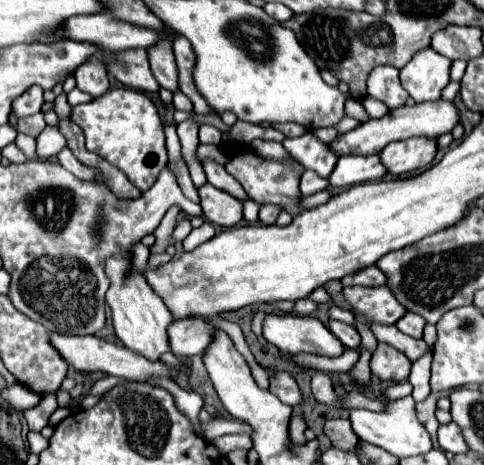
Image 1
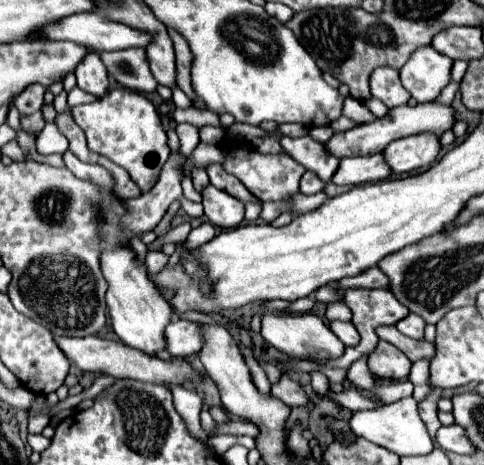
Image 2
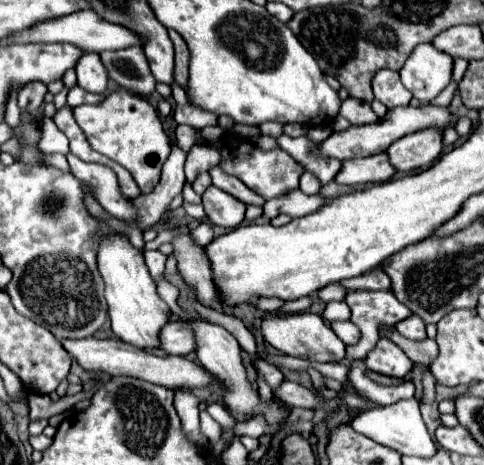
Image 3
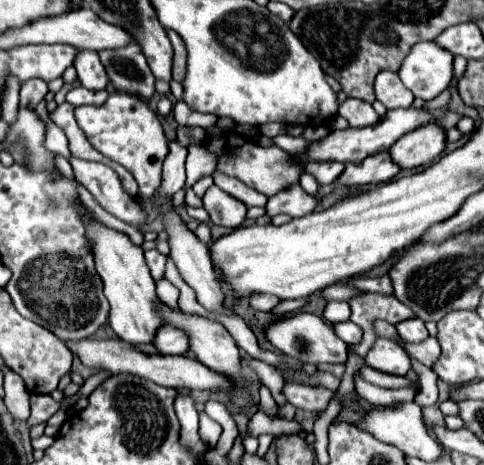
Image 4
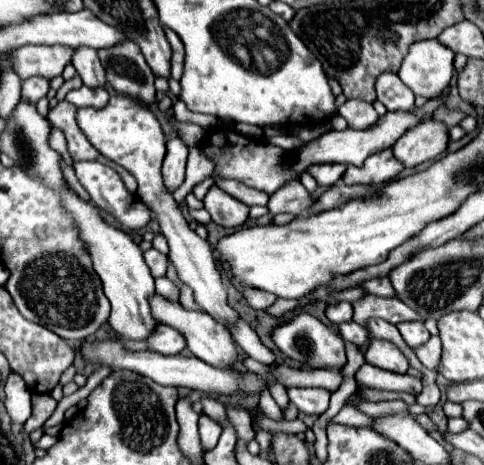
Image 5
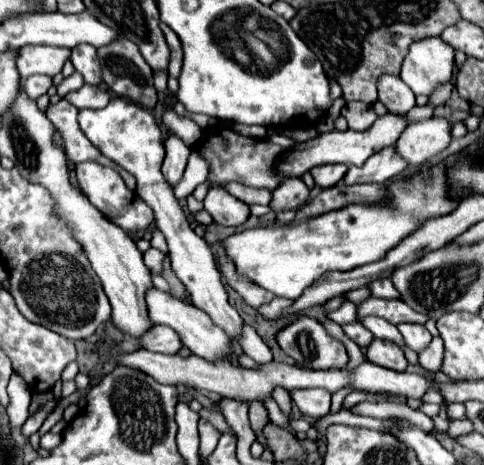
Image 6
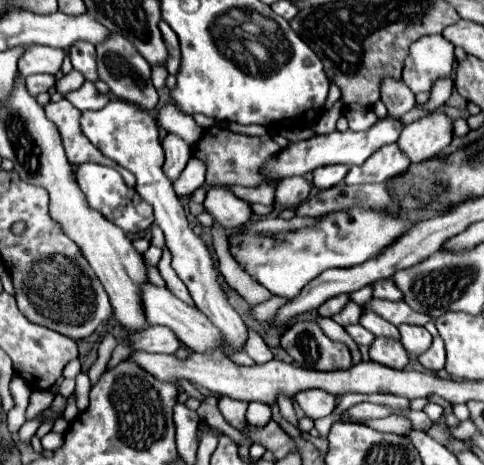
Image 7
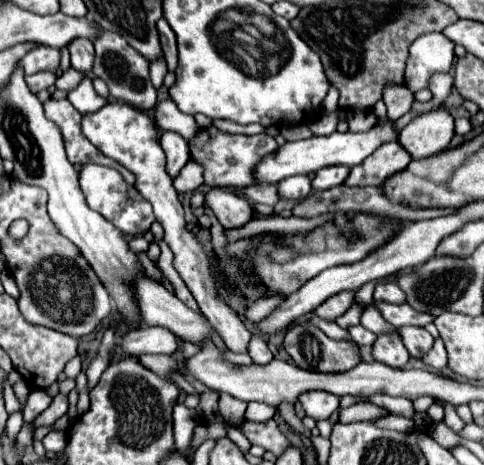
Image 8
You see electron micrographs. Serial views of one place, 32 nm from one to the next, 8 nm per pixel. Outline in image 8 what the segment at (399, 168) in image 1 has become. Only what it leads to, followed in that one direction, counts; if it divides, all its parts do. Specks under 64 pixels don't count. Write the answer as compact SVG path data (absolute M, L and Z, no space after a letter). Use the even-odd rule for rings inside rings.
M442 106L416 116L400 134L398 142L412 158L426 158L448 148L454 136L454 118Z

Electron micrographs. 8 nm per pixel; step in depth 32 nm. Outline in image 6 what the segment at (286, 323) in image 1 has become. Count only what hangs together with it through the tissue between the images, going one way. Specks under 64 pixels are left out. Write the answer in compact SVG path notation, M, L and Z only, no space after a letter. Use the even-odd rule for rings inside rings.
M298 318L278 332L278 346L296 360L298 366L312 370L332 370L348 366L348 352L342 342L330 338L322 324L312 318Z

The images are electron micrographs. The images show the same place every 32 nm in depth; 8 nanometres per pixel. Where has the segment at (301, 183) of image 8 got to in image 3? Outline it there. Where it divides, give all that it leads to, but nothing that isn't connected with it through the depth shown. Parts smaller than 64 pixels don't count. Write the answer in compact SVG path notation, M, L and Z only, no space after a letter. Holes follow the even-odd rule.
M300 188L286 192L284 196L276 196L264 204L264 216L274 218L278 214L288 214L292 218L306 216L310 212L316 212L324 204L324 196L308 196Z

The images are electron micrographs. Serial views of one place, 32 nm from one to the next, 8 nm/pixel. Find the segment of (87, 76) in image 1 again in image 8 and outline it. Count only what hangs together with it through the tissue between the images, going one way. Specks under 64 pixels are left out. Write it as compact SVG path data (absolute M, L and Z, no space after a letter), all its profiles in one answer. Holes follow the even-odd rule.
M74 40L68 44L72 68L86 72L88 78L94 78L92 74L92 60L94 60L94 46L90 40Z

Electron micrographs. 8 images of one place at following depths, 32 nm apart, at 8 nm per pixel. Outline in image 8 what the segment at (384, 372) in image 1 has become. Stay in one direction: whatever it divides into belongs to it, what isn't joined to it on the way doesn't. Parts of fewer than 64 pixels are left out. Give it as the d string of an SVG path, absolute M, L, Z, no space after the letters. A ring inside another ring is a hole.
M388 332L388 334L380 334L374 342L374 350L372 350L374 358L382 364L388 364L392 368L402 368L408 360L410 354L404 348L404 342L400 340L398 332Z

